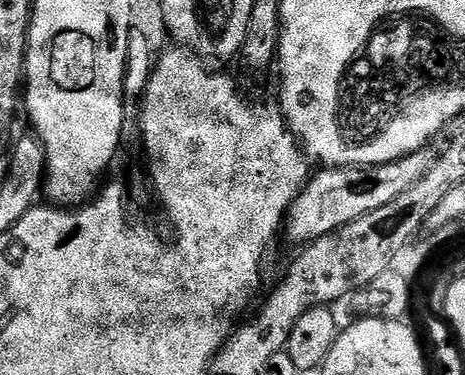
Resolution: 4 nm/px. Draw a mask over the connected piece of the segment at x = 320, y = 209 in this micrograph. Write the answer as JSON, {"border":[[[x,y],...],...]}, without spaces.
{"border":[[[425,149],[412,152],[395,162],[379,166],[331,166],[322,168],[311,177],[296,195],[284,223],[284,238],[297,244],[309,244],[328,232],[338,230],[344,224],[352,224],[368,212],[376,212],[391,200],[396,200],[400,192],[405,192],[428,172],[432,161]]]}

